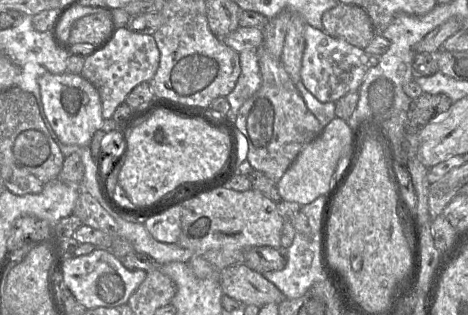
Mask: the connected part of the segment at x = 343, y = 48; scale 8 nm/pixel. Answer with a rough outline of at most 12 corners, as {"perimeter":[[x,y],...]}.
{"perimeter":[[309,24],[300,71],[320,102],[358,91],[380,56]]}

